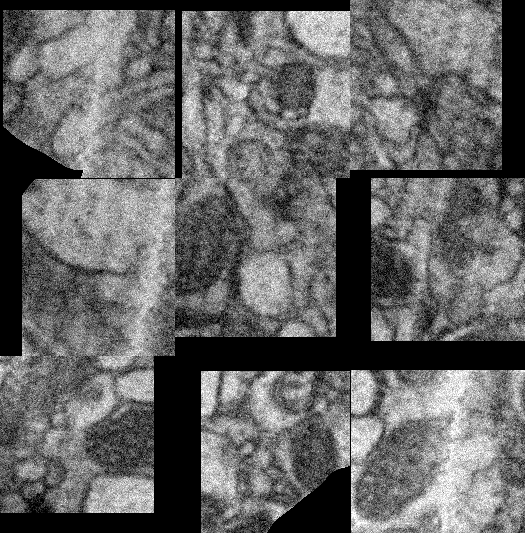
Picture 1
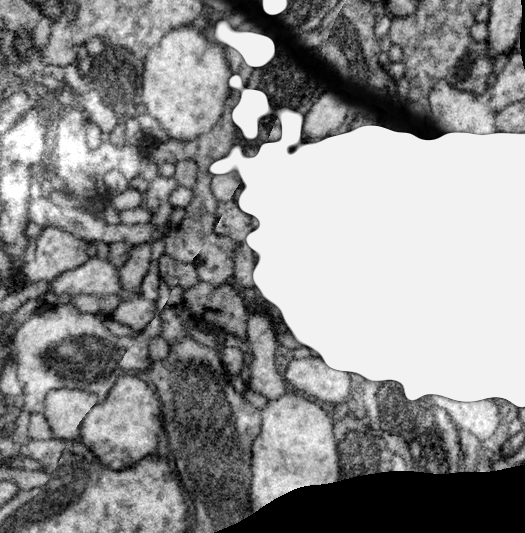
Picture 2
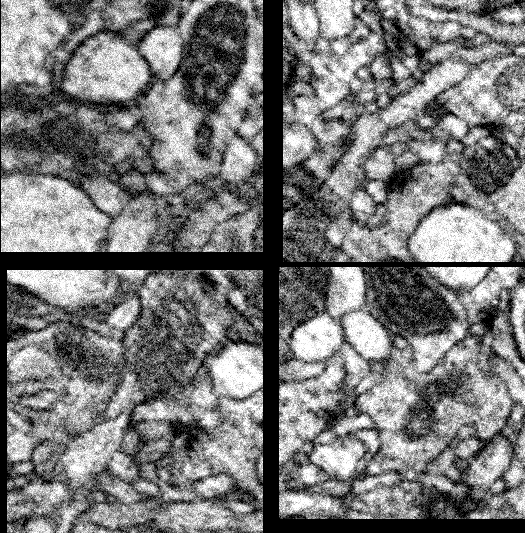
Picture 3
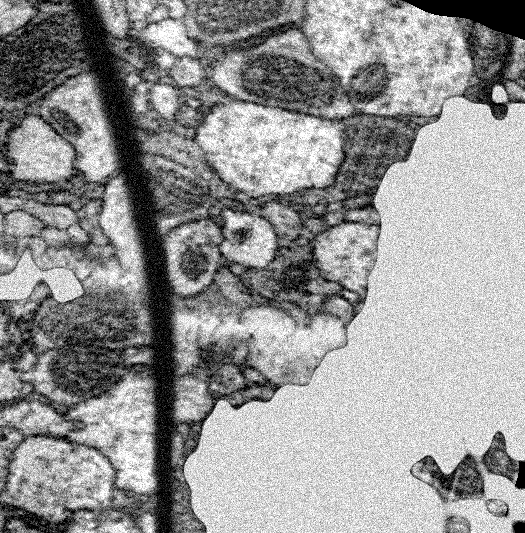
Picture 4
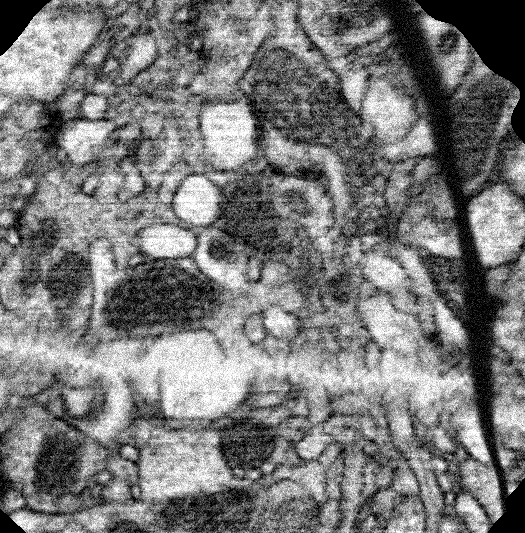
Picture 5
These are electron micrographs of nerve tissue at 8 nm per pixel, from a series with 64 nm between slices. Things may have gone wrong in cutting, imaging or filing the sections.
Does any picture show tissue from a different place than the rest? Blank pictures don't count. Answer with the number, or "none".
4

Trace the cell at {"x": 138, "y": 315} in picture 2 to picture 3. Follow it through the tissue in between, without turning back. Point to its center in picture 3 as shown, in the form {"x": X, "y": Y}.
{"x": 239, "y": 163}

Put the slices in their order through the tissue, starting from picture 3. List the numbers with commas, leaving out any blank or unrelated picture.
3, 1, 5, 2

